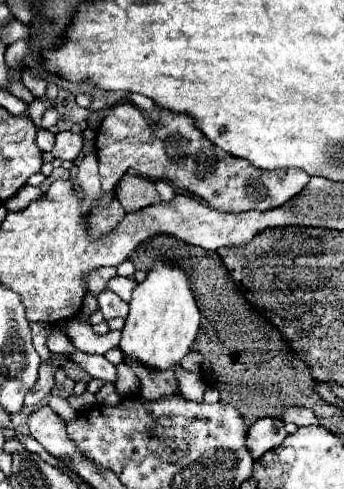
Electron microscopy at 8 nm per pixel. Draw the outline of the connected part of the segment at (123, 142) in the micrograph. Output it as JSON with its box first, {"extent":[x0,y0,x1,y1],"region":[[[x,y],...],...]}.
{"extent":[96,104,310,212],"region":[[[116,104],[116,106],[112,106],[112,110],[110,110],[110,114],[102,120],[102,126],[100,126],[100,130],[98,130],[98,136],[96,136],[96,156],[98,156],[98,164],[100,164],[100,180],[102,180],[102,194],[116,194],[116,186],[120,182],[120,178],[128,172],[128,170],[134,170],[136,174],[140,174],[140,176],[144,176],[144,178],[150,178],[150,180],[168,180],[174,188],[180,188],[180,190],[186,190],[186,192],[190,192],[190,194],[196,194],[198,198],[202,198],[202,200],[206,200],[208,202],[208,206],[210,208],[214,208],[214,210],[218,210],[218,212],[246,212],[246,210],[272,210],[272,208],[278,208],[278,206],[284,206],[288,200],[292,200],[294,196],[298,196],[302,190],[304,190],[304,186],[310,182],[310,176],[306,174],[306,172],[302,172],[302,170],[298,170],[298,168],[280,168],[280,170],[260,170],[260,168],[254,168],[248,160],[238,160],[236,156],[230,156],[230,154],[226,154],[226,152],[222,152],[218,146],[214,146],[214,144],[210,144],[210,140],[206,140],[204,136],[202,136],[202,132],[198,132],[196,128],[194,128],[194,120],[190,118],[190,116],[186,116],[186,114],[172,114],[172,112],[162,112],[162,122],[160,124],[156,124],[156,128],[154,128],[154,124],[142,114],[142,110],[138,110],[134,104]]]}

